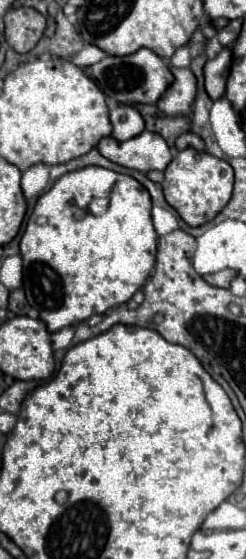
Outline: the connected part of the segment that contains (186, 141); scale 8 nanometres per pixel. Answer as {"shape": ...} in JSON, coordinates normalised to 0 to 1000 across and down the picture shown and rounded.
{"shape":[[[752,236],[752,240],[736,240],[736,243],[720,247],[711,261],[720,261],[720,268],[752,268],[752,265],[833,268],[833,258],[825,258],[825,250],[817,250],[801,240],[785,240],[785,236]]]}

